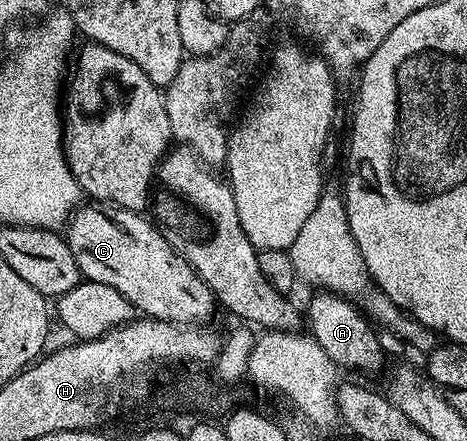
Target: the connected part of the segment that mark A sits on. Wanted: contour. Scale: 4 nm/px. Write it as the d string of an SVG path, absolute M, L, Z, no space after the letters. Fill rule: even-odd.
M317 292L314 295L309 302L309 314L307 310L307 330L319 348L323 348L323 352L327 352L327 356L331 356L333 363L342 371L375 373L387 361L387 355L380 346L374 323L360 309L357 311L350 299L343 298L340 294Z

